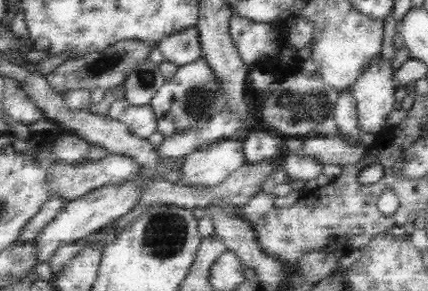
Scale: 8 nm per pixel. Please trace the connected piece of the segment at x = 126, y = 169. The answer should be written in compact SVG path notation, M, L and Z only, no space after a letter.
M108 152L98 160L90 160L80 166L66 164L54 170L56 193L82 196L105 184L117 183L137 173L139 162L126 153Z

